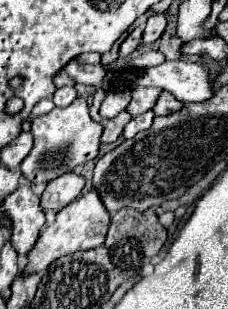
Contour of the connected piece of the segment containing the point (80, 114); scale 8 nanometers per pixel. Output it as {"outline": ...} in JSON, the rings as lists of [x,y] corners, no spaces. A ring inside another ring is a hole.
{"outline":[[[76,97],[68,107],[54,107],[48,115],[42,115],[32,121],[32,135],[34,147],[30,155],[22,161],[20,169],[26,179],[32,183],[48,183],[56,175],[76,169],[78,165],[92,161],[98,155],[102,127],[100,123],[92,121],[88,115],[88,103],[82,97]]]}

